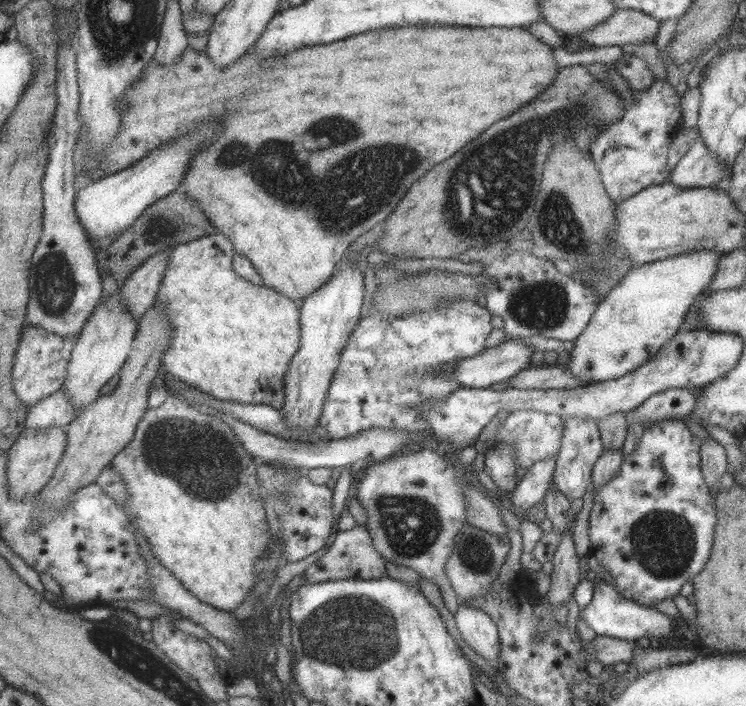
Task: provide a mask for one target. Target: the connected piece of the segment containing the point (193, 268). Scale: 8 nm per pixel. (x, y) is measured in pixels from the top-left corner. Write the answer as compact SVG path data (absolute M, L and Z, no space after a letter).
M221 232L172 247L152 303L159 307L163 305L163 313L167 315L173 331L173 339L161 360L162 372L216 400L243 405L265 404L281 409L284 404L284 377L300 344L299 305L265 285L255 285L241 278L232 269L234 253L229 239Z

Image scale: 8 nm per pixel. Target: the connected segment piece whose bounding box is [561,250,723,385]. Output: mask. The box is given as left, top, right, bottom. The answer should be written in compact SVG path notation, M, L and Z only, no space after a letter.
M691 250L629 270L598 302L573 350L561 356L561 368L589 385L620 378L641 366L681 328L691 303L715 279L721 255L715 250Z

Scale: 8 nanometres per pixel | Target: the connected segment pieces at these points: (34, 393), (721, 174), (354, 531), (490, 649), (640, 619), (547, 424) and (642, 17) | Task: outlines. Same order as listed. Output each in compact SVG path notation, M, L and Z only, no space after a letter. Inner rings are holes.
M27 324L20 333L20 342L12 367L12 388L26 409L61 388L70 362L70 346L55 332Z
M697 136L670 171L669 182L683 189L713 187L722 185L730 176L729 163L725 165L723 159L717 159Z
M355 525L350 530L337 531L327 551L302 573L303 584L315 584L327 580L365 579L385 577L385 559L373 548L366 525Z
M459 602L453 614L456 628L465 644L493 667L499 659L501 639L498 637L495 624L483 610Z
M594 573L591 578L594 580L592 599L589 604L579 610L579 617L589 625L596 635L610 636L611 638L635 641L637 638L651 638L651 636L669 636L671 633L672 620L665 614L651 607L641 606L633 600L627 600L621 596L613 585L607 584Z
M515 410L507 412L505 416L507 418L501 425L494 422L490 425L490 430L495 431L492 444L503 442L503 446L511 446L511 450L515 452L515 466L529 469L539 460L557 454L564 427L564 422L559 419L559 416L537 410ZM496 425L498 426L496 427Z
M617 8L605 22L591 30L579 32L577 36L594 47L642 44L656 36L659 22L645 13Z

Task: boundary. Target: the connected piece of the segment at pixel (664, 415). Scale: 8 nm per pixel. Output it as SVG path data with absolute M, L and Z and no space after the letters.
M673 388L651 395L639 407L626 413L626 424L640 422L645 426L661 420L681 419L696 406L695 390Z

